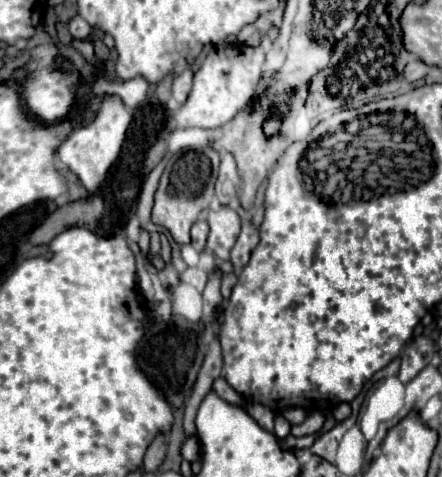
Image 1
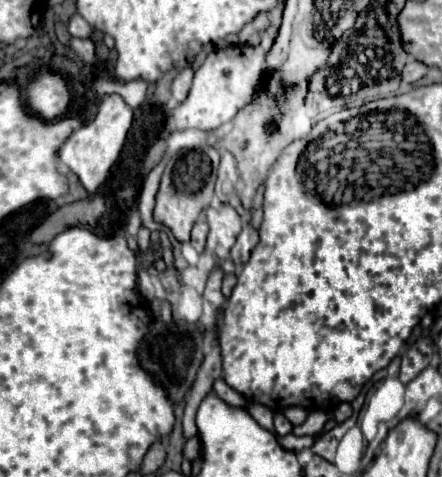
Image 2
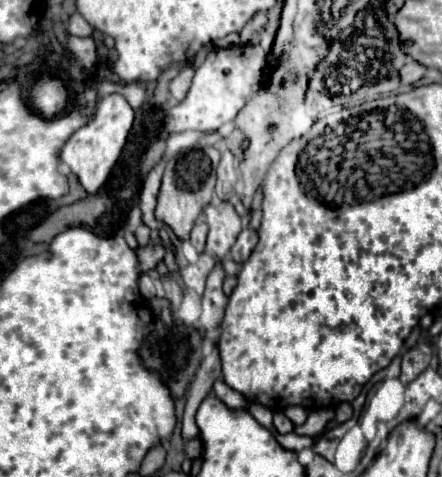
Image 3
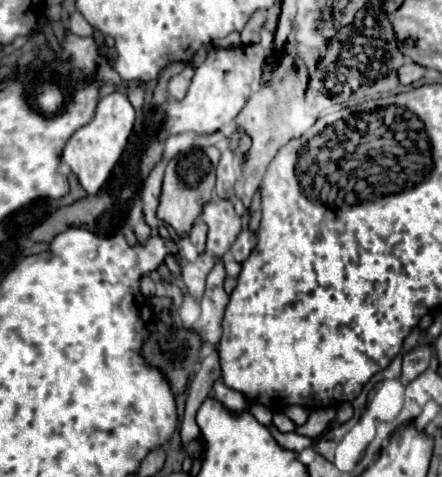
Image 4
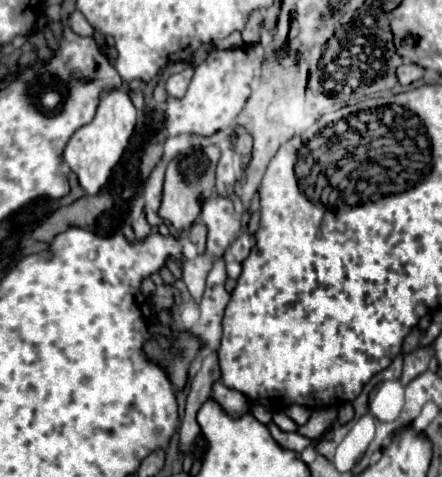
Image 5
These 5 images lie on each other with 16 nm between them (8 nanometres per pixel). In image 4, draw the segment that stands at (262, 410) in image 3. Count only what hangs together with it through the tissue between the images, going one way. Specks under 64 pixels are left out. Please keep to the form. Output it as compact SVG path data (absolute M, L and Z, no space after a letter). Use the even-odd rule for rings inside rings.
M253 403L253 404L251 404L248 411L262 425L269 428L270 425L272 424L273 413L265 406L262 406L262 404Z

